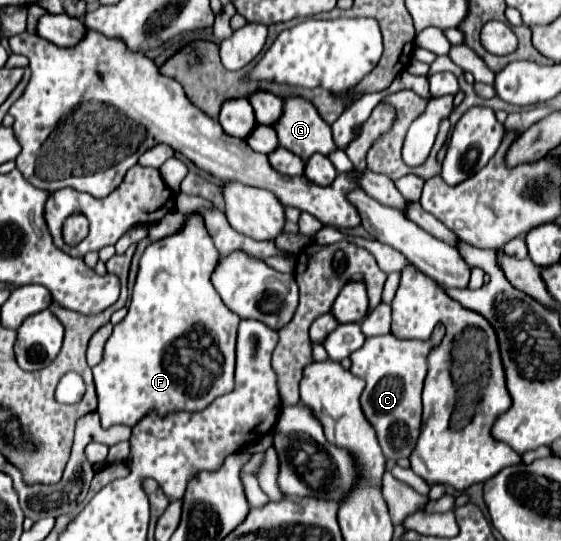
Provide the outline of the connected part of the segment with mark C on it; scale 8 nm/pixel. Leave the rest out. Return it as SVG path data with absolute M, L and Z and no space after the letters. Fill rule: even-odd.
M384 334L366 338L364 346L350 356L350 372L366 382L366 388L360 396L362 412L376 430L386 458L408 458L412 454L412 448L416 448L422 422L420 394L426 378L426 356L432 346L434 344L430 342L400 340L394 334Z

